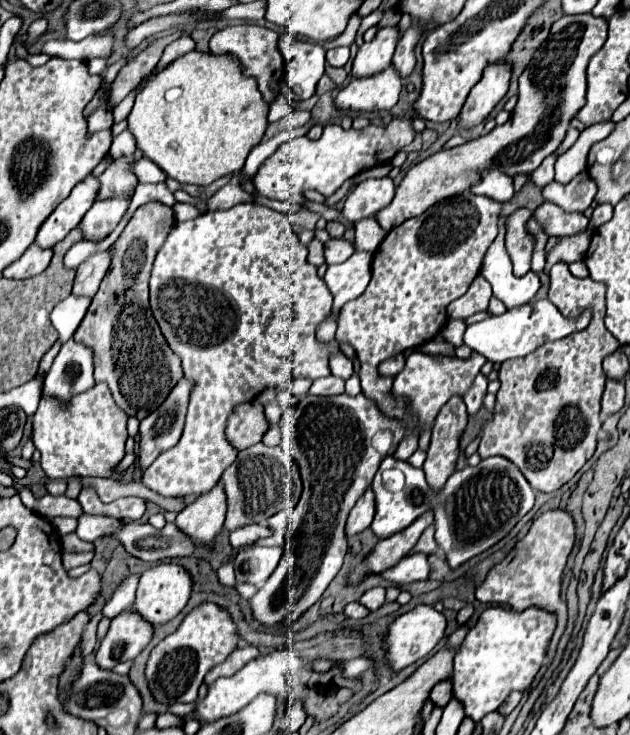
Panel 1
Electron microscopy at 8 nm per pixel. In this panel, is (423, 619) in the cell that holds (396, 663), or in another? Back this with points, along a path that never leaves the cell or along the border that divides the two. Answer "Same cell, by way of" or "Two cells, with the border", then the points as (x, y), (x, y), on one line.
Same cell, by way of (401, 637)

